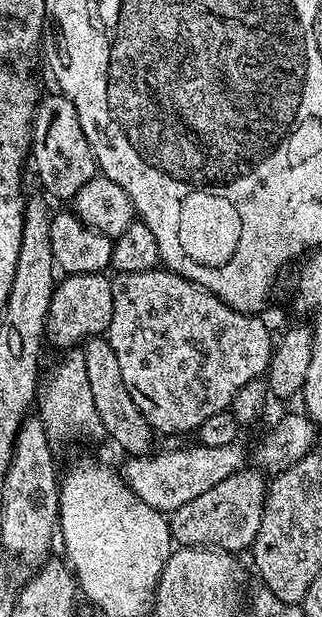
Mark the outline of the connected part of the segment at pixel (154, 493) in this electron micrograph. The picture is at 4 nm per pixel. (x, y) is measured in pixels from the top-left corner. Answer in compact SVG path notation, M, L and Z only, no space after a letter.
M196 443L195 448L177 448L173 452L163 452L160 456L148 454L128 459L127 465L121 468L124 481L149 506L158 512L170 514L177 506L185 506L192 498L205 494L205 490L217 486L217 482L225 482L235 472L244 467L242 443L229 446L205 446Z

